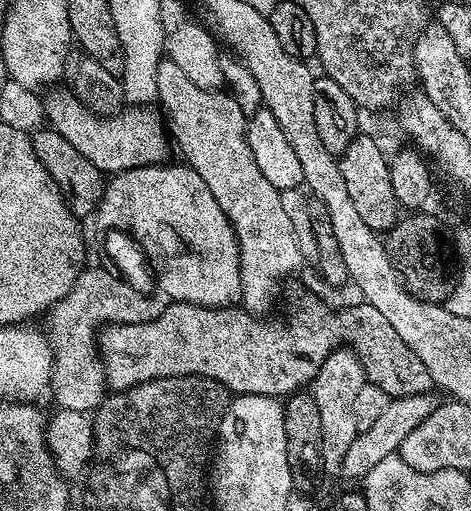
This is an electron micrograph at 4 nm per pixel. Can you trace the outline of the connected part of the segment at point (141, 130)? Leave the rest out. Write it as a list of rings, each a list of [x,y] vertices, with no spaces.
[[[70,88],[62,91],[51,89],[45,95],[44,105],[49,129],[58,130],[60,136],[64,136],[64,140],[84,156],[84,160],[96,164],[103,175],[113,176],[137,166],[157,166],[169,159],[166,157],[170,154],[170,146],[172,150],[172,138],[163,115],[157,109],[131,105],[109,116],[99,116]]]

